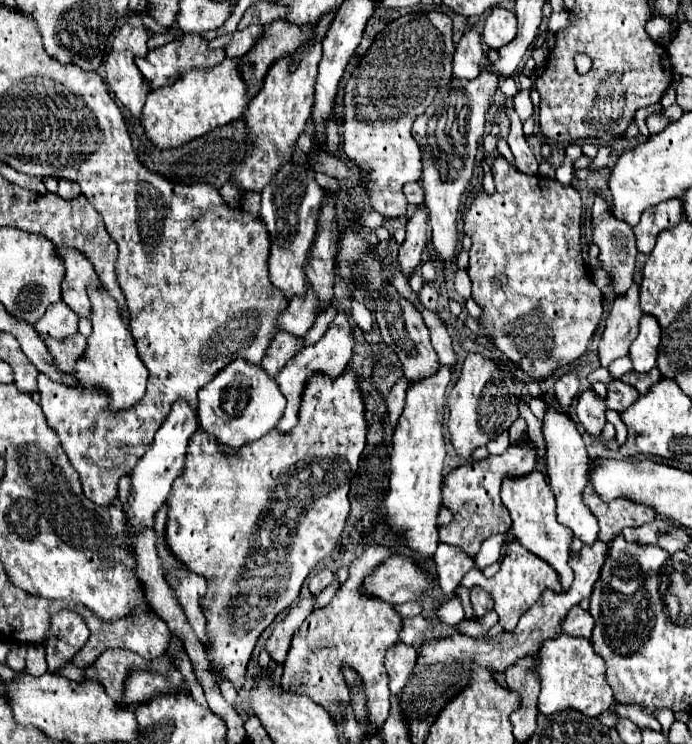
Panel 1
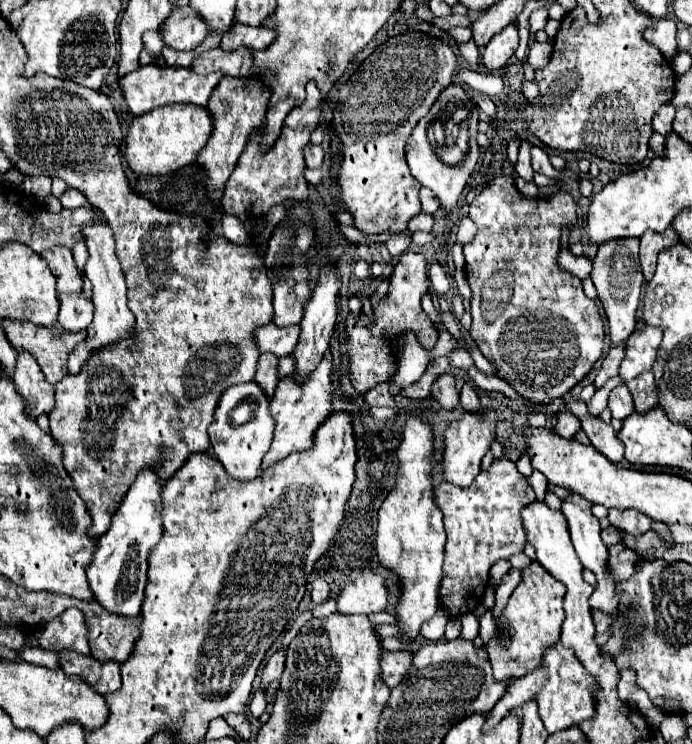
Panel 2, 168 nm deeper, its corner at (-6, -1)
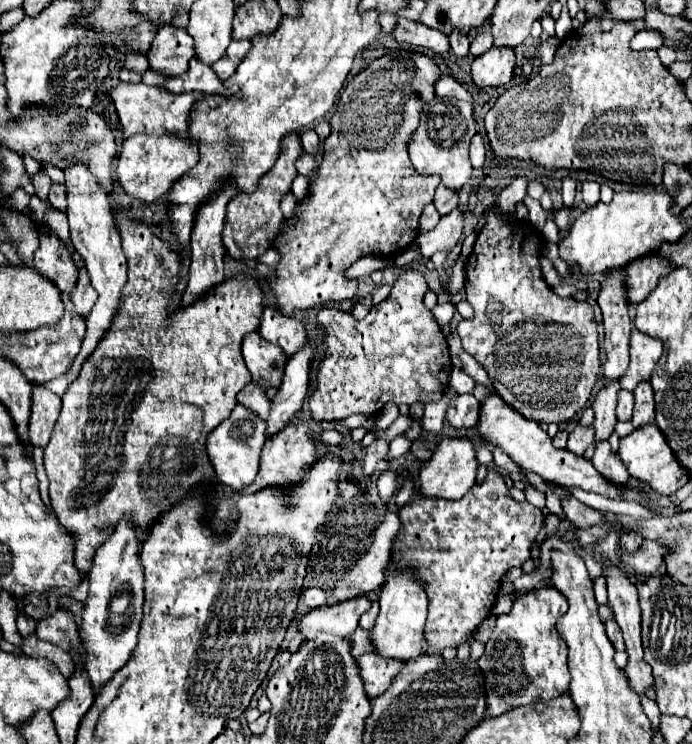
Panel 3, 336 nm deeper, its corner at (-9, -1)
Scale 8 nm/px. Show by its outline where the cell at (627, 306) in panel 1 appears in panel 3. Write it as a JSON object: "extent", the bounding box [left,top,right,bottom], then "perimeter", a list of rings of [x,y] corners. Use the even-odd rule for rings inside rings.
{"extent":[593,382,619,444],"perimeter":[[[619,382],[603,386],[595,398],[593,398],[593,412],[595,412],[595,444],[599,440],[609,440],[609,436],[615,430],[617,416],[615,416],[615,406],[617,406],[617,392],[619,392]]]}

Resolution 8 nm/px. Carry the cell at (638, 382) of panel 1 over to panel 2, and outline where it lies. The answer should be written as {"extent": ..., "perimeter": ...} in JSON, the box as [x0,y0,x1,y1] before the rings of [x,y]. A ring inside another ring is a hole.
{"extent":[626,370,658,412],"perimeter":[[[650,370],[628,380],[626,386],[634,398],[634,406],[638,412],[646,412],[658,404],[658,392],[656,392],[654,376]]]}

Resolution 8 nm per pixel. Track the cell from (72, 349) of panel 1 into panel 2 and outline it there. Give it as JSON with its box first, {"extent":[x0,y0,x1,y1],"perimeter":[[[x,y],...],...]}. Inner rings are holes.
{"extent":[4,320,86,384],"perimeter":[[[4,320],[4,332],[10,340],[10,344],[16,348],[16,350],[28,350],[40,364],[42,372],[46,374],[46,380],[50,384],[56,384],[58,380],[62,380],[66,374],[68,374],[68,354],[74,350],[76,344],[80,344],[80,340],[84,340],[86,332],[64,332],[60,330],[58,326],[50,326],[50,328],[40,328],[36,324],[30,324],[30,322],[18,322],[18,320]]]}

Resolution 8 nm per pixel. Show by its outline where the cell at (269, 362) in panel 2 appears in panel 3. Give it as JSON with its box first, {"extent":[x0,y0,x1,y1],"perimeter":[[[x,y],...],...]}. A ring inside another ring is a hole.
{"extent":[237,382,271,420],"perimeter":[[[255,382],[247,384],[247,386],[243,388],[243,392],[239,392],[237,404],[243,404],[245,408],[253,410],[257,416],[261,416],[261,420],[267,420],[269,408],[271,408],[271,402],[269,402],[265,390],[259,388]]]}

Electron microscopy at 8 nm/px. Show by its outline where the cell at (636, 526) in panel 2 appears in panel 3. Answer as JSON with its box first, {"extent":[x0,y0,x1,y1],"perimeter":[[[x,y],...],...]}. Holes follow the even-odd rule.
{"extent":[621,532,643,552],"perimeter":[[[625,532],[621,536],[621,548],[623,548],[623,552],[635,552],[635,550],[639,550],[641,542],[643,542],[643,538],[637,532]]]}

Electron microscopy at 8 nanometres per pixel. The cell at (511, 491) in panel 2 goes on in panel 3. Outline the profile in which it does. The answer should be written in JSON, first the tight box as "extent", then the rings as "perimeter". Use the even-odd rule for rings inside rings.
{"extent":[387,470,543,652],"perimeter":[[[489,470],[487,478],[481,484],[475,484],[459,500],[417,496],[401,506],[397,516],[401,526],[391,544],[391,560],[387,568],[413,568],[419,578],[425,580],[425,592],[429,598],[429,622],[425,626],[425,640],[431,650],[437,652],[443,648],[459,648],[473,638],[473,632],[477,632],[483,620],[491,616],[503,574],[511,568],[519,568],[531,556],[531,544],[535,542],[543,524],[543,514],[539,508],[529,502],[519,504],[509,496],[509,490],[497,470]]]}

